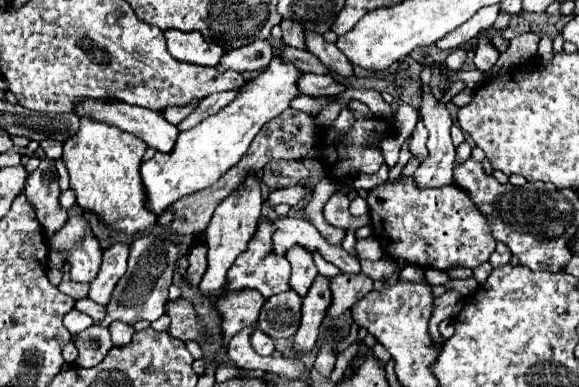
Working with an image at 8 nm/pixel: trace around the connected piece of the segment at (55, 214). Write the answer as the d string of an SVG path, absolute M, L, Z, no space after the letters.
M41 159L39 167L27 179L25 195L33 203L37 219L43 223L45 237L51 239L51 235L55 235L55 231L67 223L67 211L59 205L61 189L53 161Z

